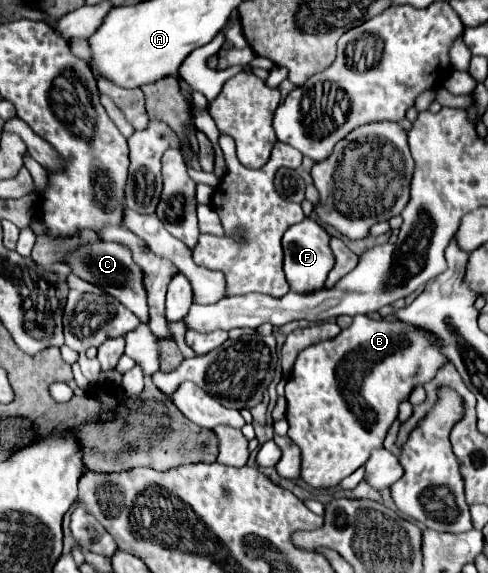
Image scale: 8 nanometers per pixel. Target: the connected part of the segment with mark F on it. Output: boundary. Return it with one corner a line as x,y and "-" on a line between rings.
305,218
301,224
293,224
283,236
283,272
291,292
309,294
323,290
329,270
335,266
335,256
329,248
331,236
311,218

